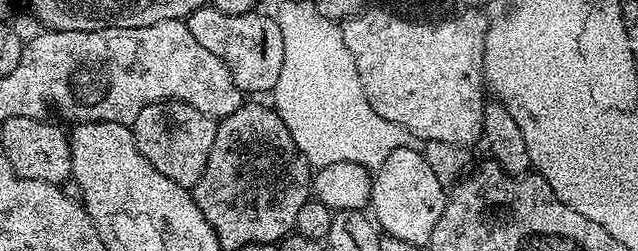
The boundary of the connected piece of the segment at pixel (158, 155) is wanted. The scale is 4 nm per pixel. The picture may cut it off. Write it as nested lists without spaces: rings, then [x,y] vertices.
[[[161,100],[144,106],[144,110],[136,114],[132,127],[140,154],[144,154],[144,158],[164,174],[164,178],[172,178],[172,182],[181,188],[189,189],[200,182],[200,174],[204,174],[204,166],[208,166],[208,153],[216,138],[218,126],[215,117],[179,100]]]

